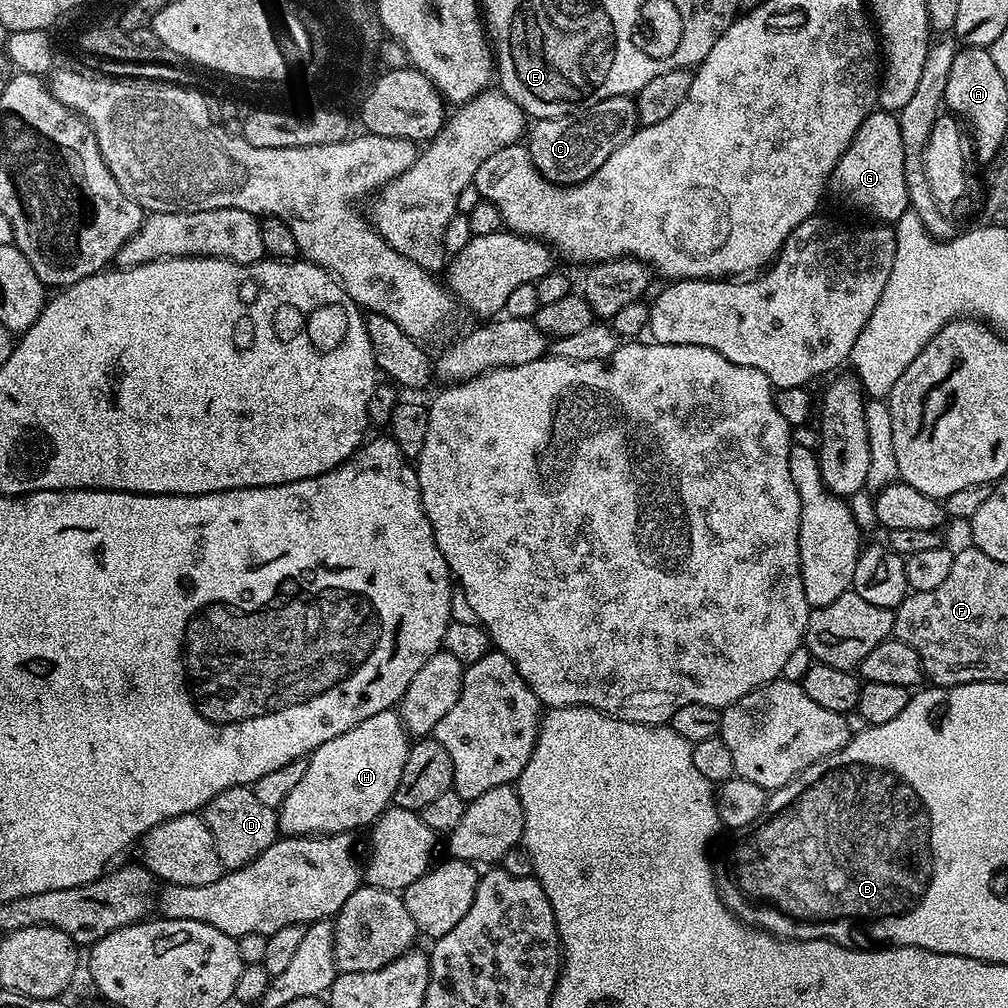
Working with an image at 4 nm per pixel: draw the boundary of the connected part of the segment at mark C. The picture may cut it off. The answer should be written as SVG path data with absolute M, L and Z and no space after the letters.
M615 96L572 116L535 121L527 129L526 147L534 166L547 180L555 184L581 184L622 146L622 142L635 134L637 127L635 99Z

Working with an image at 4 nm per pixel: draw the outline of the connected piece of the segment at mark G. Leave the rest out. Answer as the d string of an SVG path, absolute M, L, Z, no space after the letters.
M877 110L863 120L832 172L830 186L882 222L895 223L909 211L905 152L900 122L893 113Z

